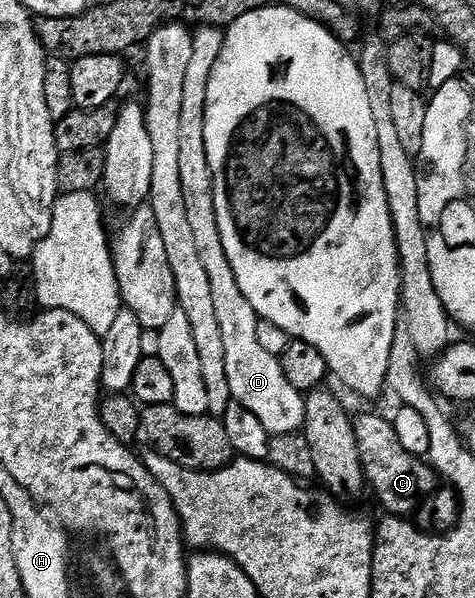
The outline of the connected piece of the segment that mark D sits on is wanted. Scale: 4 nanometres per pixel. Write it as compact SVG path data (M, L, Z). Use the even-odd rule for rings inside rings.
M198 26L192 32L191 62L187 78L183 81L183 110L179 136L179 181L183 181L183 205L187 205L187 217L203 270L211 284L211 298L219 330L223 333L223 353L227 356L227 381L231 385L234 400L255 413L260 424L270 436L300 432L305 425L305 395L283 377L281 360L266 353L259 345L258 315L243 297L239 281L235 281L235 269L227 261L227 249L223 249L223 237L219 237L219 217L215 213L215 185L211 177L211 165L207 161L207 141L203 137L205 110L207 109L207 81L211 81L211 69L219 61L223 49L225 31L220 27Z

